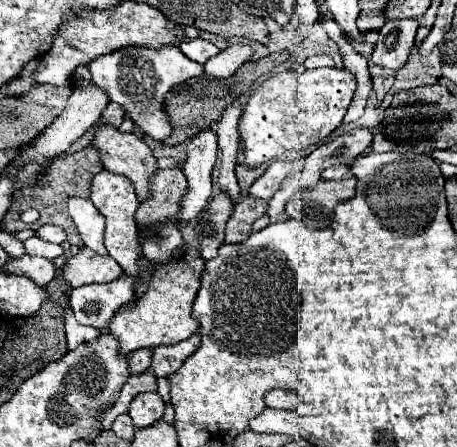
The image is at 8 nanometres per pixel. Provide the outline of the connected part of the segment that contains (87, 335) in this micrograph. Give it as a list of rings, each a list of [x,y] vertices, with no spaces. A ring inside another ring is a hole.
[[[69,306],[63,308],[63,320],[65,320],[65,332],[67,332],[67,348],[69,350],[75,350],[79,344],[83,342],[91,342],[95,340],[101,332],[97,328],[91,328],[91,326],[81,326],[77,320],[75,320],[75,314]]]

